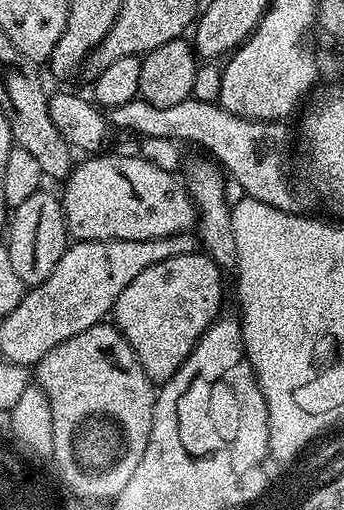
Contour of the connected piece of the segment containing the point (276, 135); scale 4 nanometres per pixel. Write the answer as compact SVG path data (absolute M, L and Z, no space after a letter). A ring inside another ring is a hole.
M137 97L130 100L126 109L114 107L109 110L108 121L113 128L140 133L139 136L143 138L170 138L182 143L196 143L210 152L207 154L219 163L231 180L233 178L242 187L241 192L245 196L278 207L279 210L299 210L298 199L289 181L284 179L284 159L290 145L287 124L248 120L226 111L217 102L200 101L198 97L164 108L152 106L144 98Z

